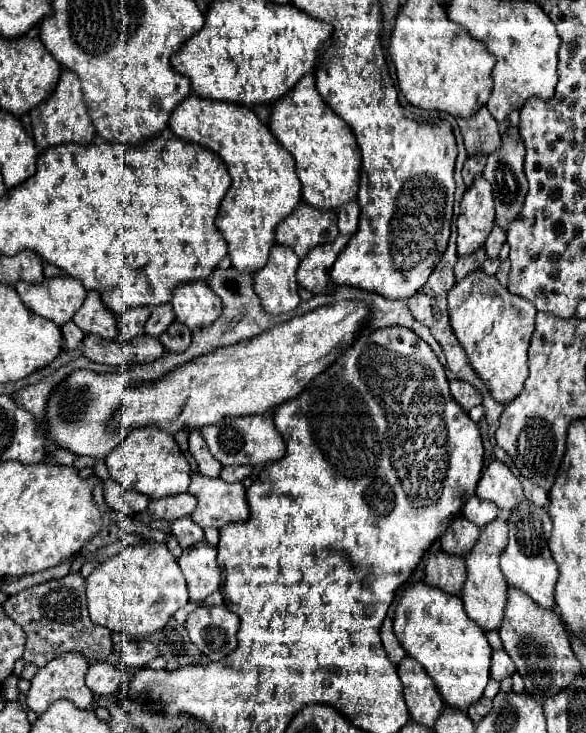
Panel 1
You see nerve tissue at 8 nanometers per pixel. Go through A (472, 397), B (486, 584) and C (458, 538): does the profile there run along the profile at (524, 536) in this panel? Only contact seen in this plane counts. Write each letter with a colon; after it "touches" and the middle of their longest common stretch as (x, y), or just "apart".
A: apart
B: touches (501, 553)
C: apart

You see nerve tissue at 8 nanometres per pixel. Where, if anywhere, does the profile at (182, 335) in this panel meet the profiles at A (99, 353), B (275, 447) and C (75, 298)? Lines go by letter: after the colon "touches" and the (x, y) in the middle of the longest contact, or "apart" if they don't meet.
A: touches (162, 344)
B: apart
C: apart

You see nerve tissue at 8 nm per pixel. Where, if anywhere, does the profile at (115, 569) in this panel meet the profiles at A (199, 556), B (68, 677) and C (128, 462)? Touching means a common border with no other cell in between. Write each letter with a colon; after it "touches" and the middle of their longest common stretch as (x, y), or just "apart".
A: touches (184, 579)
B: apart
C: apart

